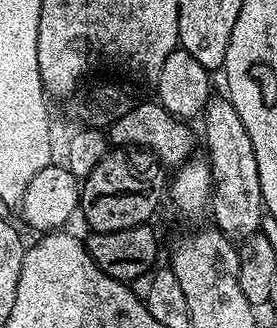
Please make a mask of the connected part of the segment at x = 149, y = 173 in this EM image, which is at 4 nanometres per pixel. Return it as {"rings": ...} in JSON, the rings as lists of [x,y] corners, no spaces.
{"rings":[[[143,147],[112,149],[105,159],[98,161],[94,173],[83,180],[80,189],[79,214],[84,214],[93,232],[117,231],[147,224],[156,211],[160,198],[166,195],[165,168],[151,151]]]}

